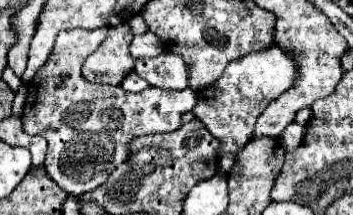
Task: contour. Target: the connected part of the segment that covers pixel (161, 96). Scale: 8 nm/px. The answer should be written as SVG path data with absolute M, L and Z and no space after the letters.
M106 28L96 30L66 30L58 34L50 58L38 70L30 84L22 126L26 134L38 134L48 140L44 160L46 174L68 194L80 196L98 188L112 170L128 158L128 144L136 136L174 132L182 126L182 116L194 108L196 92L146 88L138 94L124 92L120 86L86 82L80 66L90 52L94 52Z

